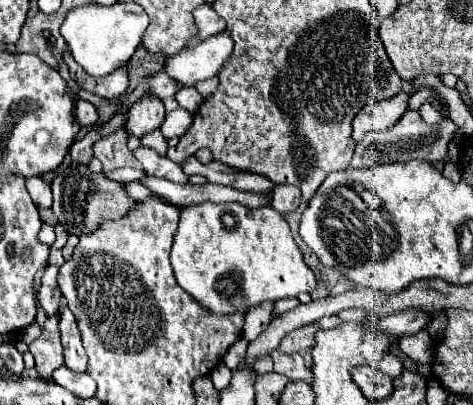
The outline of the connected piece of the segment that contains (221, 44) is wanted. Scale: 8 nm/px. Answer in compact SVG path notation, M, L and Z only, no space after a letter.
M229 31L213 35L195 47L187 47L175 57L167 59L167 75L181 85L193 87L197 81L213 79L225 67L233 51L233 39Z

